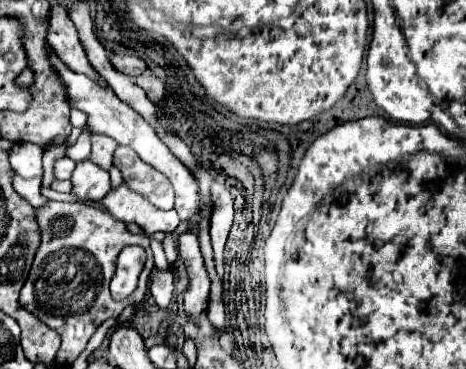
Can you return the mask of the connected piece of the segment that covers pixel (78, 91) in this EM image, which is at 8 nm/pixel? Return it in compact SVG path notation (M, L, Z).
M51 55L51 63L55 67L55 71L61 75L61 79L67 85L67 101L71 107L81 109L87 113L87 125L95 131L95 133L105 133L109 137L113 137L119 145L127 145L131 147L145 163L149 163L151 167L155 167L157 171L161 171L173 185L175 189L175 211L179 213L181 221L191 221L197 211L199 211L199 187L197 181L193 179L191 171L169 151L169 147L157 137L155 129L151 123L147 123L137 111L133 111L127 103L123 103L111 89L103 89L99 87L95 81L91 81L87 75L79 75L73 73L71 69L67 69L57 55Z

